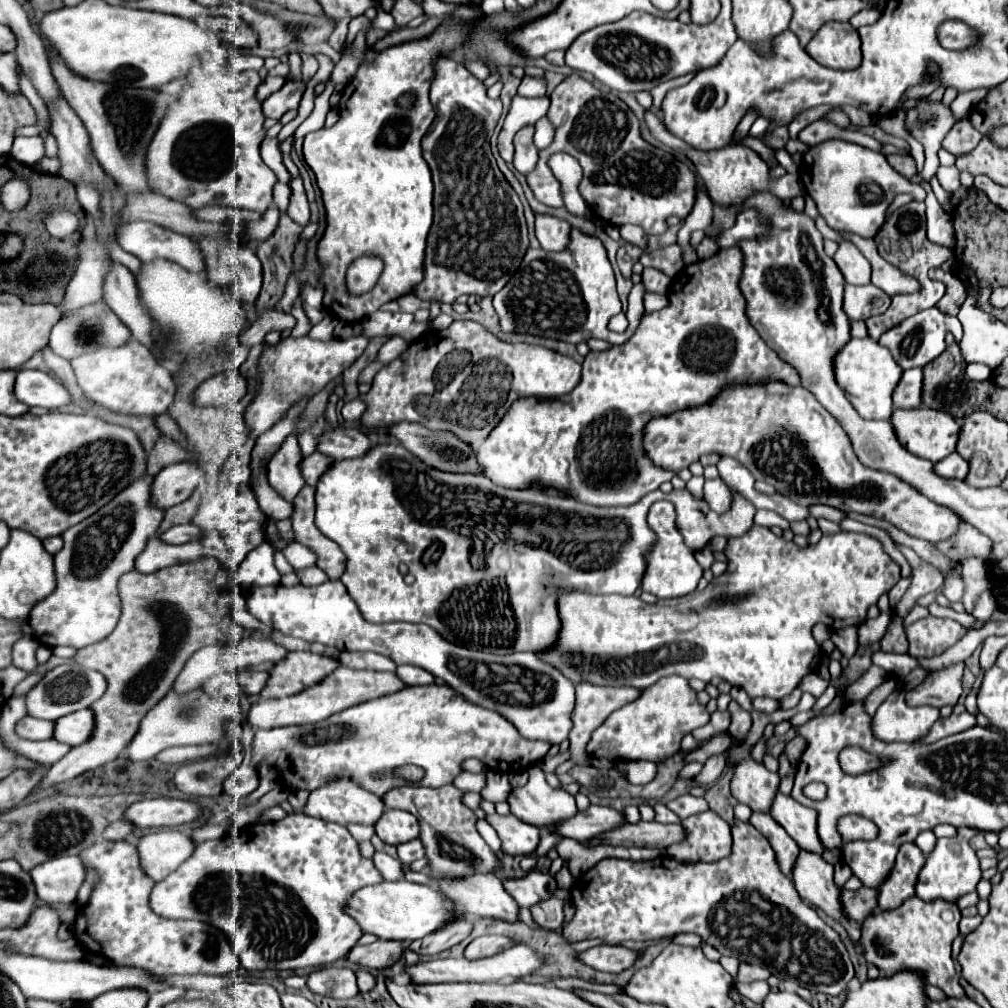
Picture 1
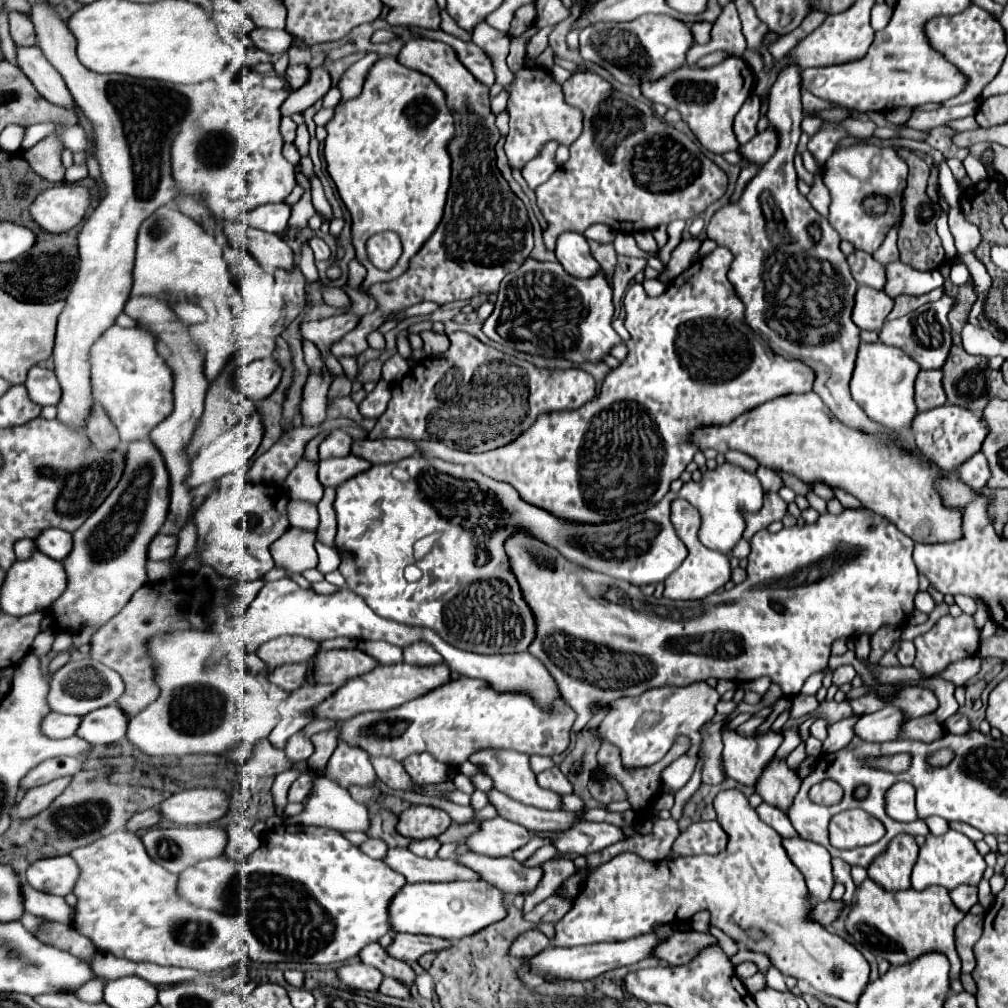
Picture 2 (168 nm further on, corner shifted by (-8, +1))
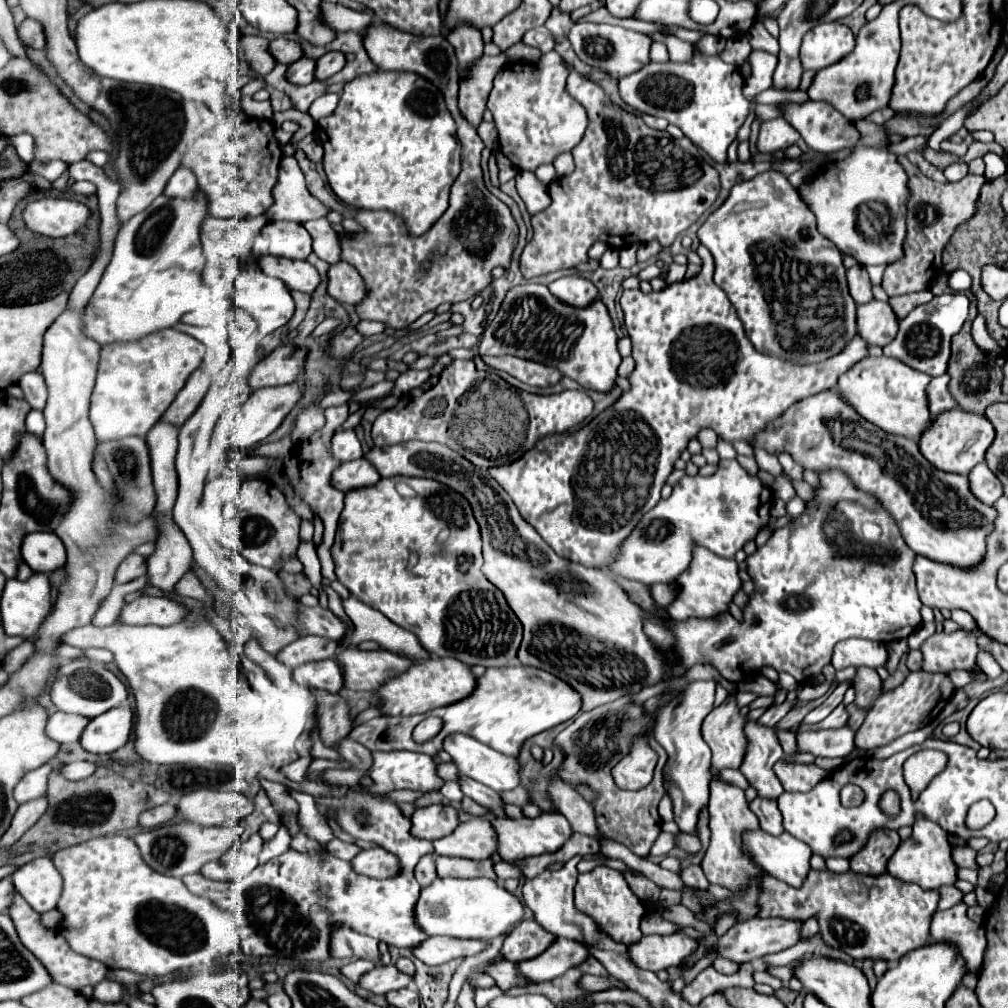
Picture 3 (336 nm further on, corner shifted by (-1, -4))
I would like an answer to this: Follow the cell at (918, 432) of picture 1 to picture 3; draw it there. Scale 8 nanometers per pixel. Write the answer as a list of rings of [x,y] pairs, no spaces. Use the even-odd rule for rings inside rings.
[[[956,408],[940,414],[934,420],[934,426],[930,426],[930,430],[926,430],[926,434],[922,434],[920,438],[920,450],[932,466],[938,466],[938,470],[966,476],[976,464],[984,462],[984,454],[988,446],[994,442],[994,436],[994,426],[986,416],[978,416],[962,408]]]

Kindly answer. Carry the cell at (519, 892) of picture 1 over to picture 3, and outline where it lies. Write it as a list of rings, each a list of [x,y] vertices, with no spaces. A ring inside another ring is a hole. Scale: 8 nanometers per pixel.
[[[436,858],[436,872],[440,878],[478,878],[488,876],[496,880],[490,860],[468,860],[468,858]]]

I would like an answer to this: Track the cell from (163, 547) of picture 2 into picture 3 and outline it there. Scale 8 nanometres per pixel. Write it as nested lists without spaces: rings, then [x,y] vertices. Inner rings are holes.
[[[130,554],[128,558],[124,558],[114,574],[114,584],[124,584],[130,582],[134,578],[140,578],[146,574],[146,560],[138,554]]]

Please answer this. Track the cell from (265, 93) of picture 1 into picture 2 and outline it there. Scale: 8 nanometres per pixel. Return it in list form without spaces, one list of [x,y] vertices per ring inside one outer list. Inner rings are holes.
[[[295,65],[295,67],[287,67],[287,73],[285,73],[285,81],[289,85],[289,89],[299,89],[309,77],[309,69],[305,65]]]

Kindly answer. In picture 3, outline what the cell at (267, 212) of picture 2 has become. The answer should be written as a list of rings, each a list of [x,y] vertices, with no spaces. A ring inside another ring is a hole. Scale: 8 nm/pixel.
[[[282,156],[272,198],[272,206],[266,210],[270,220],[292,220],[304,224],[308,220],[326,218],[330,212],[328,206],[324,206],[308,192],[304,174],[300,172],[294,156]]]

